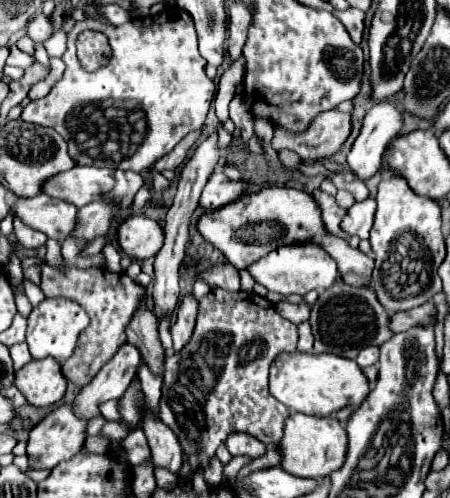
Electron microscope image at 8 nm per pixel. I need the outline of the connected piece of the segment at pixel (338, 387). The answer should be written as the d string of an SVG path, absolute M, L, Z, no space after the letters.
M282 352L270 368L270 394L294 412L312 416L330 416L340 408L354 404L360 406L368 396L368 378L354 360L334 354L312 354L312 352Z

